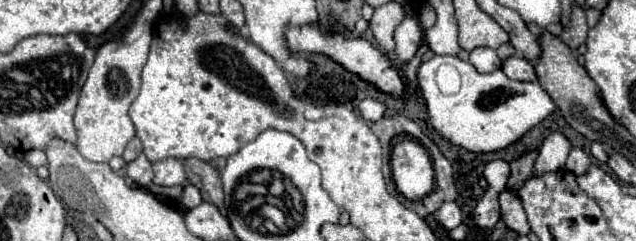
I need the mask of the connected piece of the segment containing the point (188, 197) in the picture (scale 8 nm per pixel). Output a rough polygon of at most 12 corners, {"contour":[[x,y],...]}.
{"contour":[[191,183],[185,185],[183,207],[193,209],[203,199],[197,187]]}

